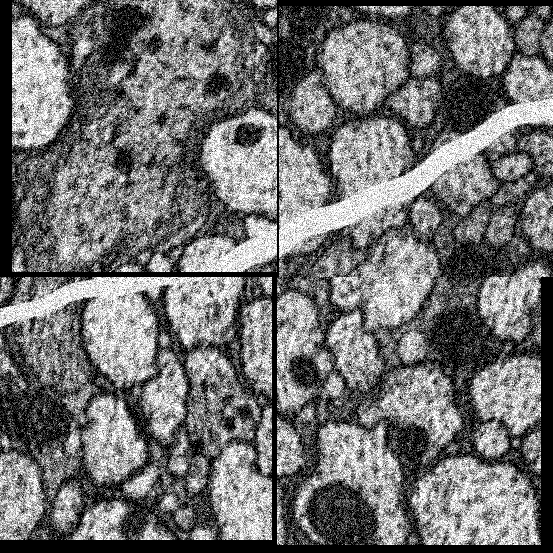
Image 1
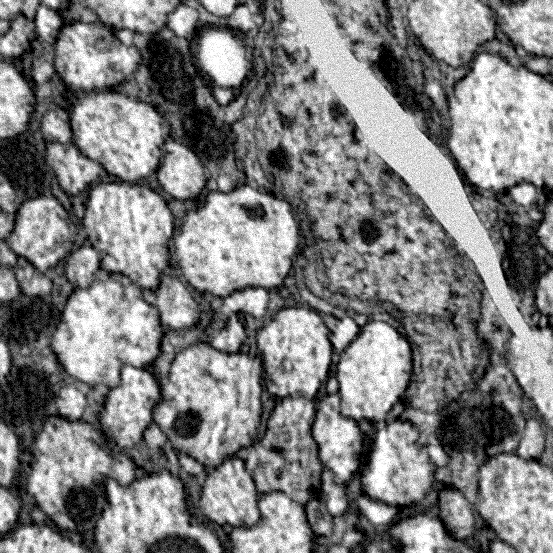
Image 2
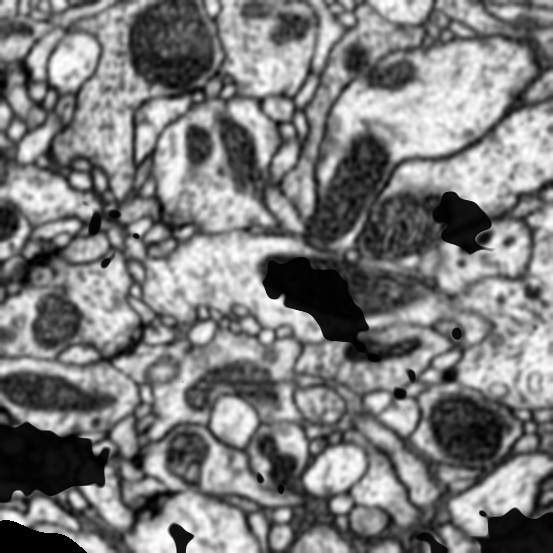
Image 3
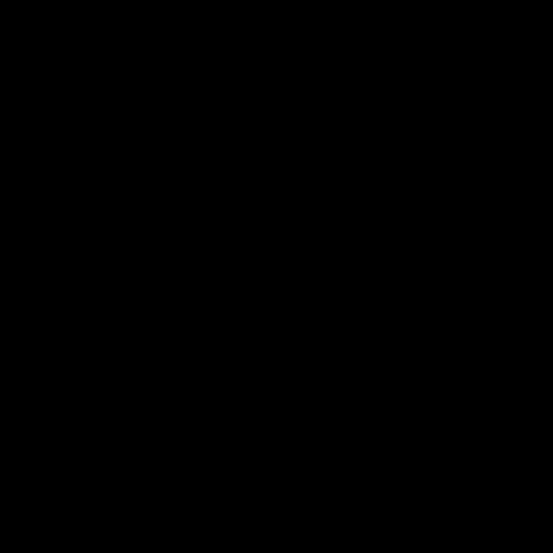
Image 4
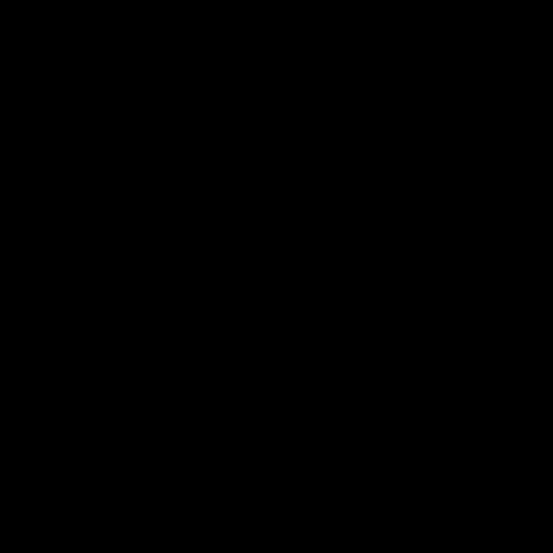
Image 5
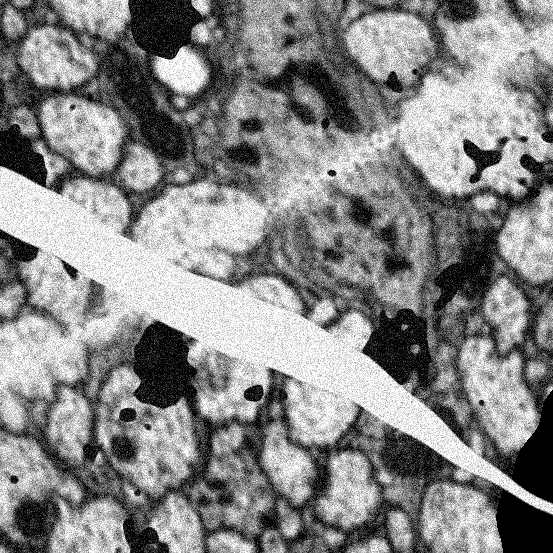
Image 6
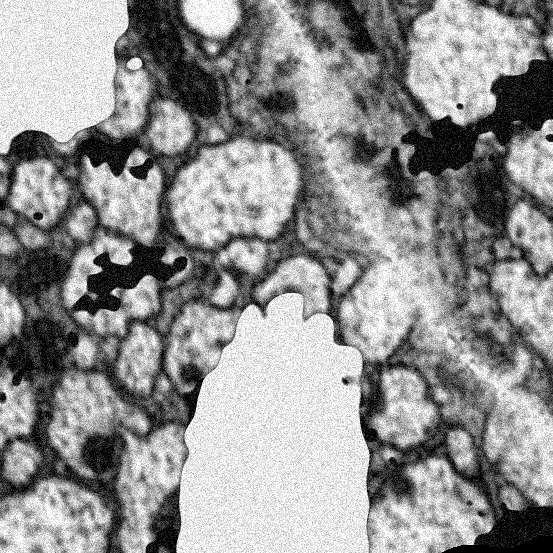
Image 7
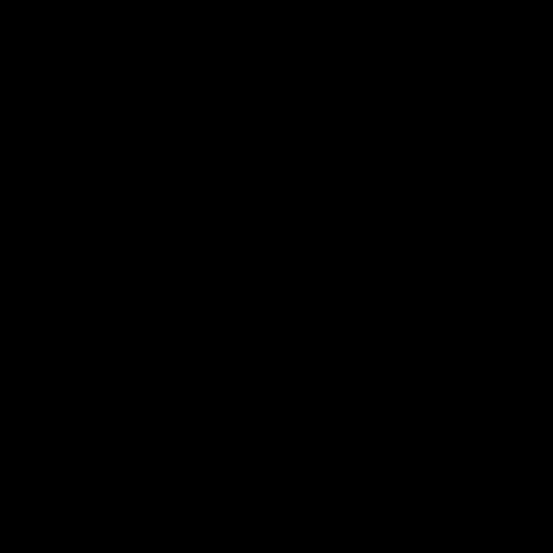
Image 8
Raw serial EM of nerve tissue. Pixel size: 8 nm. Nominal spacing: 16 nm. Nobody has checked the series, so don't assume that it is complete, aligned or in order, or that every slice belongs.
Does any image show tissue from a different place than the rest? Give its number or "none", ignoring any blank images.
3

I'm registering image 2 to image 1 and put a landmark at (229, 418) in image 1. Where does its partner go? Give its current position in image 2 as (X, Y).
(277, 469)

